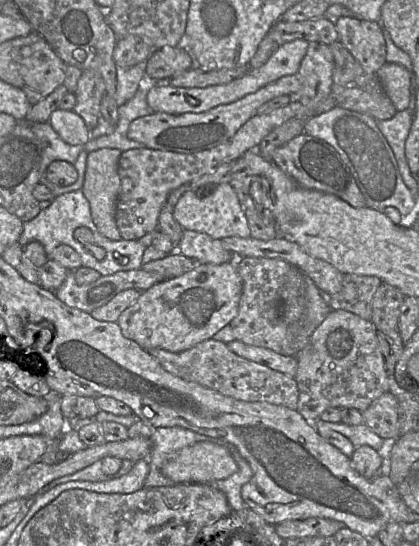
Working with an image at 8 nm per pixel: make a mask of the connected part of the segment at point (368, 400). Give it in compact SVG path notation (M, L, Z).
M331 310L320 325L313 331L308 344L298 352L297 372L294 377L298 388L296 410L307 422L317 421L328 408L354 408L360 412L389 392L388 377L384 358L377 340L375 327L370 320L344 310Z

